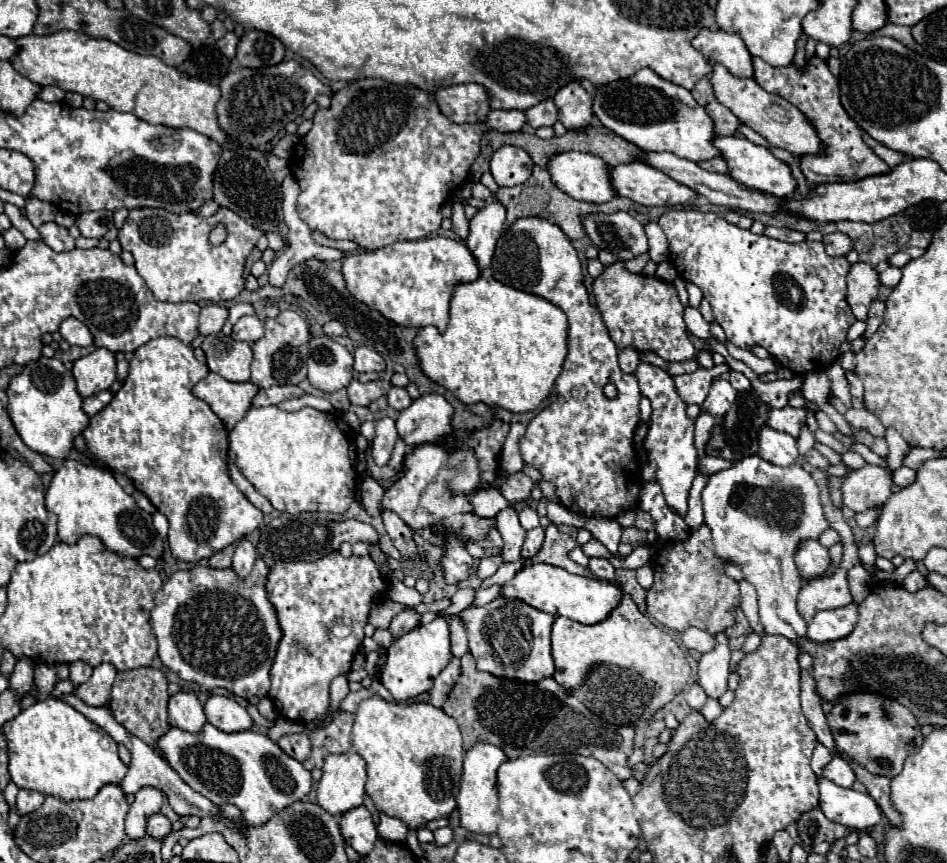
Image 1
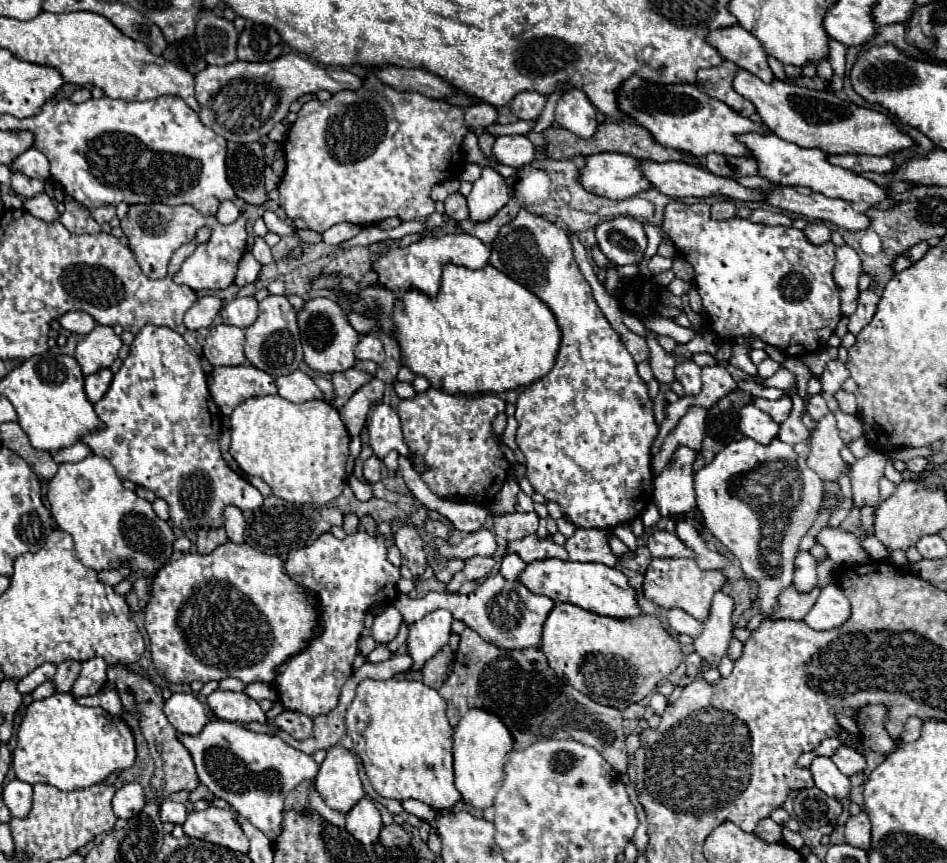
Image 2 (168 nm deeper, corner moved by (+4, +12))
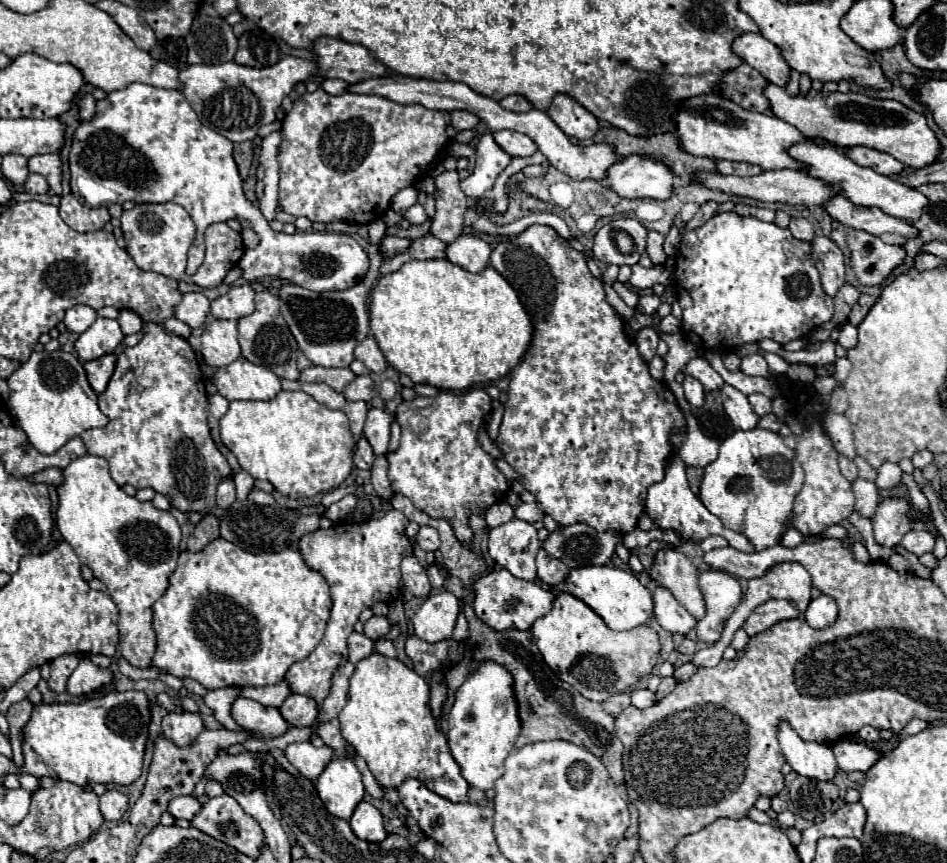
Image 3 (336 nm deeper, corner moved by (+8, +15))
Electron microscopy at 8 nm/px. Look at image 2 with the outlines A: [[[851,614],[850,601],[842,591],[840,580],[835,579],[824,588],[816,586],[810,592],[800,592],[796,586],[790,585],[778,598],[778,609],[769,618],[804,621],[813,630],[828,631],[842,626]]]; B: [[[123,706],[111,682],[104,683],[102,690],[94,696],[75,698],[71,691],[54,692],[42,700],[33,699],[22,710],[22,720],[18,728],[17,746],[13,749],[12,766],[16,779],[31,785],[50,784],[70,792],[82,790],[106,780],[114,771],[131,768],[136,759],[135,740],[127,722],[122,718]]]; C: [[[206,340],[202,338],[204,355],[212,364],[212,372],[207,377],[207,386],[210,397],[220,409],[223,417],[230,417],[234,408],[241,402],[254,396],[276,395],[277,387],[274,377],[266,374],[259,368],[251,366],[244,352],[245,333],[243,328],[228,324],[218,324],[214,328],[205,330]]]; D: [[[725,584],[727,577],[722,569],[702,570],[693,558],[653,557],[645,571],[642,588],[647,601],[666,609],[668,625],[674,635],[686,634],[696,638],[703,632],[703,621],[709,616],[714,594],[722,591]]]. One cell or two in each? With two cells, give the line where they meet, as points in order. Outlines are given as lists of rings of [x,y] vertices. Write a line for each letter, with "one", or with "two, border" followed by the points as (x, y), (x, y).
A: two, border (821, 588), (813, 606), (805, 614), (803, 620)
B: two, border (76, 698), (82, 705), (102, 707), (112, 716), (122, 719)
C: two, border (248, 363), (230, 365), (213, 366)
D: two, border (667, 611), (678, 607), (702, 621)

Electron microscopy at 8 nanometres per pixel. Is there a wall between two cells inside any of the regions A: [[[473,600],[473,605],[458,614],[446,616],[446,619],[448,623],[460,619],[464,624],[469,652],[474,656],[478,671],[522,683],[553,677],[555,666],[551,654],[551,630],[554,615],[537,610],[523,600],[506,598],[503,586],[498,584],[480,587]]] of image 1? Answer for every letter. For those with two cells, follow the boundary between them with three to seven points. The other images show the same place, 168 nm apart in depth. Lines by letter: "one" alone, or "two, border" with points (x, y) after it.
A: two, border (502, 595), (483, 605), (472, 605)

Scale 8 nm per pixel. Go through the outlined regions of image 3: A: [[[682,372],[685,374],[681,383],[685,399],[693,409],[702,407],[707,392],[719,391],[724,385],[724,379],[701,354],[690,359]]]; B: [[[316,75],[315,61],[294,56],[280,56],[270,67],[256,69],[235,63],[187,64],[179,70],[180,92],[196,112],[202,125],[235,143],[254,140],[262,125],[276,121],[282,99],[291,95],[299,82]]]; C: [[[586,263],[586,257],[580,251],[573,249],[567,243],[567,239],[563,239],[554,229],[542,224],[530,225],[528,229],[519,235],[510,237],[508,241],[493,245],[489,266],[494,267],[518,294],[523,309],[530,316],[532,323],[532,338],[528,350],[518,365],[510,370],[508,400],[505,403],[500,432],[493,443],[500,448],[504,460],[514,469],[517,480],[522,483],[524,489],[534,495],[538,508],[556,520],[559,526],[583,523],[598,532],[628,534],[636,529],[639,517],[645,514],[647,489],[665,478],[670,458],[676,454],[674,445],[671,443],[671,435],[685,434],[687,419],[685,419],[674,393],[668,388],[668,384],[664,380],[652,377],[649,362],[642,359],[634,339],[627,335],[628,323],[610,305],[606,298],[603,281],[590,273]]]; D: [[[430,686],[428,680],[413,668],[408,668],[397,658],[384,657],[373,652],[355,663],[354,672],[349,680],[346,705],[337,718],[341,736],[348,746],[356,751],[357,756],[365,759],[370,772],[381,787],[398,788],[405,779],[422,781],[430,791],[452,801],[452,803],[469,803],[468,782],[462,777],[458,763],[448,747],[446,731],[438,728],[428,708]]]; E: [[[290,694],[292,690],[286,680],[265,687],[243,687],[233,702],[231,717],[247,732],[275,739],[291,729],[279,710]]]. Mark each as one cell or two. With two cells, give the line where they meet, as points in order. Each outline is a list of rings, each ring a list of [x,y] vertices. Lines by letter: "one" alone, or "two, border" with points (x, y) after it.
A: two, border (685, 376), (693, 376), (706, 392)
B: one
C: one
D: one
E: two, border (239, 696), (253, 698), (262, 704), (278, 708)

